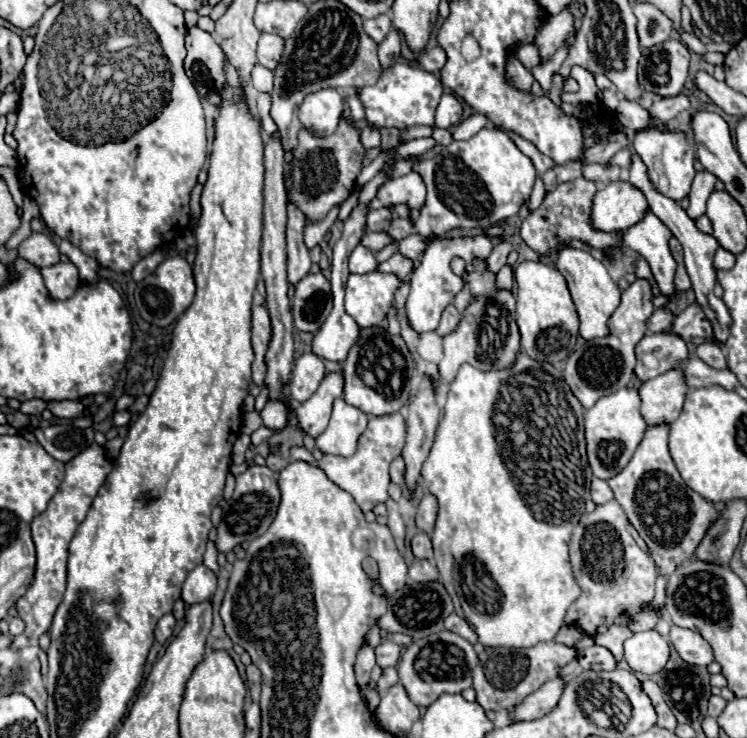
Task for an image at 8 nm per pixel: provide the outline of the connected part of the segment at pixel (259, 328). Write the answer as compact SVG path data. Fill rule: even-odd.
M256 303L252 307L252 349L254 349L254 363L252 363L252 381L262 385L264 381L264 353L268 349L268 341L272 337L270 317L264 305Z

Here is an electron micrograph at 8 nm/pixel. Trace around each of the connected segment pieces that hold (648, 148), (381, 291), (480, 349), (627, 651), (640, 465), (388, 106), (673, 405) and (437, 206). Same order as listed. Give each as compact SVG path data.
M654 129L654 133L638 133L634 139L634 149L636 153L640 153L642 161L648 167L648 175L652 177L652 183L656 185L656 189L660 193L664 193L666 197L680 201L682 197L688 195L690 187L692 187L692 179L696 175L694 169L694 161L696 161L696 149L694 149L694 141L690 137L690 133L686 131L660 131Z
M372 271L366 275L350 275L346 281L344 309L360 327L378 325L388 315L398 287L400 279L392 277L392 273Z
M454 257L452 271L464 279L464 285L468 287L468 291L472 295L472 301L462 311L458 327L444 337L444 357L440 361L440 377L444 383L448 383L448 381L452 381L452 377L456 377L456 369L462 363L476 365L478 369L504 369L504 367L512 365L512 357L516 357L516 353L520 351L520 333L518 333L518 325L516 325L516 297L512 291L496 287L496 273L492 273L488 269L486 259L474 259L472 271L466 271L466 261L460 257Z
M640 631L624 641L624 659L632 671L646 675L660 673L670 657L666 639L656 631Z
M646 429L644 441L628 467L612 477L608 485L614 491L616 501L622 505L626 517L644 539L658 573L666 579L682 563L690 561L696 545L708 531L708 525L718 517L712 503L692 491L680 477L668 451L668 429Z
M394 63L386 67L376 85L362 87L358 91L358 99L364 105L366 121L374 127L396 127L406 129L410 125L434 125L436 105L444 93L440 79L434 73L428 73L418 67L410 67L406 63Z
M672 369L646 381L640 387L642 397L642 417L648 427L670 425L680 415L680 405L684 403L684 393L688 393L688 385L684 385L682 369Z
M484 127L466 141L452 141L432 159L416 159L416 157L408 157L408 159L412 161L412 171L416 171L428 187L426 205L420 217L414 223L410 223L410 233L420 233L422 237L444 235L446 231L458 227L464 229L488 227L516 215L520 207L528 201L538 175L534 163L516 147L516 143L508 137L508 133L496 127Z

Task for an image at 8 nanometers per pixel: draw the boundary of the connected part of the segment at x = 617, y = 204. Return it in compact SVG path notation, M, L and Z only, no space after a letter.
M614 181L594 195L590 223L598 231L614 233L628 229L628 225L636 225L644 209L648 209L648 203L634 185L628 181Z

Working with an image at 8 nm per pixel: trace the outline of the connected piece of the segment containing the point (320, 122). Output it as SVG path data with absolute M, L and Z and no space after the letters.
M322 89L310 93L300 105L300 121L314 135L330 135L340 123L340 115L346 101L334 89Z

